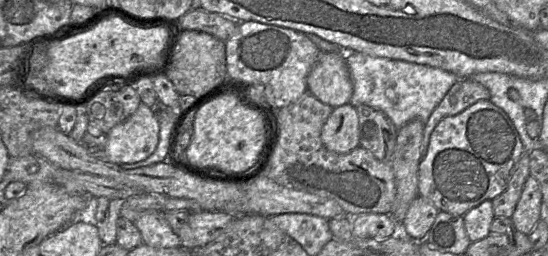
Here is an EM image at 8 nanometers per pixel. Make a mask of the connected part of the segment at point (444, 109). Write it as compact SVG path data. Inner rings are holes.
M460 79L452 85L424 124L422 156L428 148L430 136L434 128L442 119L462 112L479 100L489 99L489 90L472 79Z

